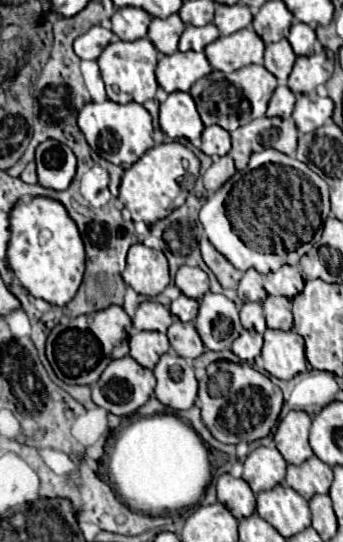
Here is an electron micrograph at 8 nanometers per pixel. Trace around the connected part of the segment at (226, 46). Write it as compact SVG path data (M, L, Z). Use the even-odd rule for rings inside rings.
M244 28L230 36L216 38L204 48L204 54L214 70L234 72L250 64L262 64L264 42L252 28Z

